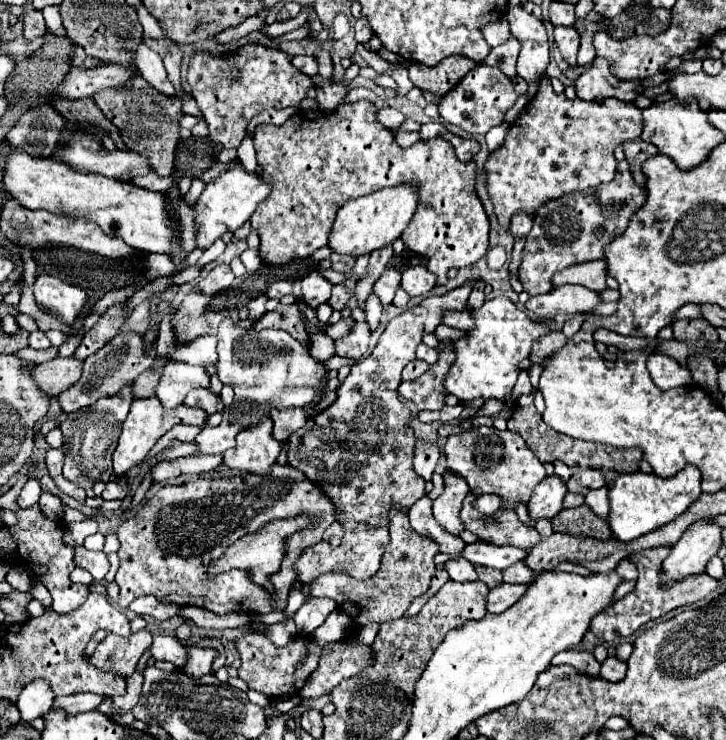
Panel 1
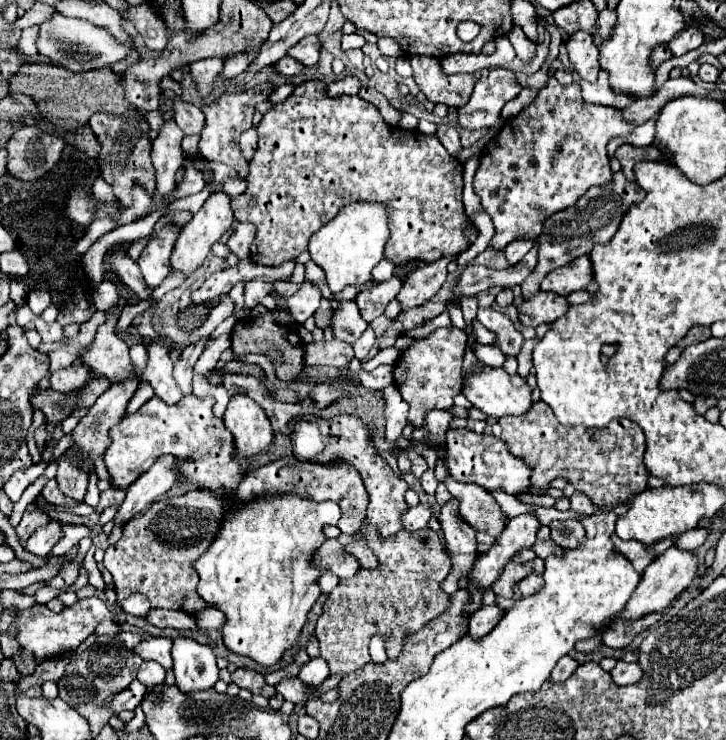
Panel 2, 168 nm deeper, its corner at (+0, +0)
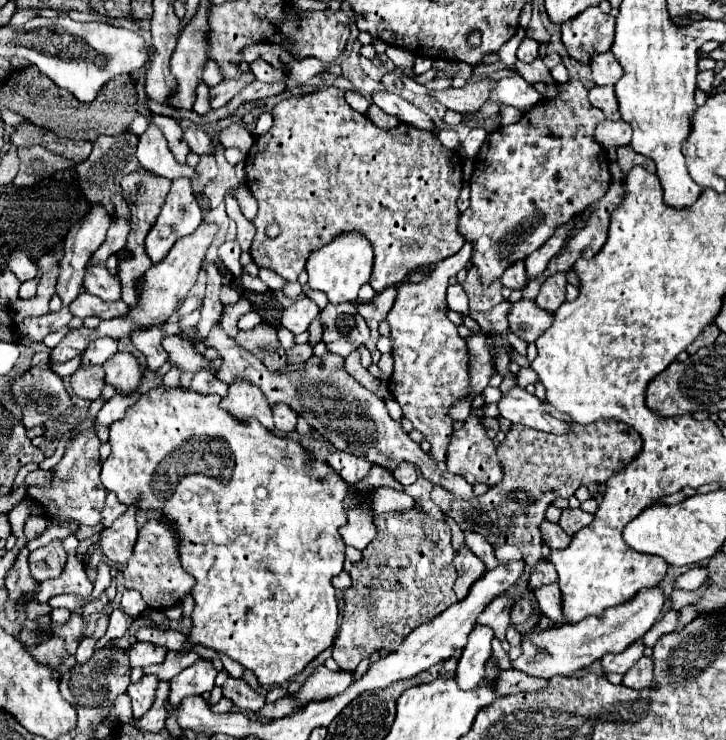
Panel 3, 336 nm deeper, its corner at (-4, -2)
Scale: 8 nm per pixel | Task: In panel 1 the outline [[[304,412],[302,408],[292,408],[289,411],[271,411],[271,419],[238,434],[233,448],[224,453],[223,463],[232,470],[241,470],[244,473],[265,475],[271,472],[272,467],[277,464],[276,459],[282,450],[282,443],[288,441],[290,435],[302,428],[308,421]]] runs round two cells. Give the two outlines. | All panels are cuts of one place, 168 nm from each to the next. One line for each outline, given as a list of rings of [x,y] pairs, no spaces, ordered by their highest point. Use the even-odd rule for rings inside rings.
[[[292,408],[289,411],[271,411],[272,435],[277,442],[285,443],[291,434],[306,424],[308,417],[304,412],[302,408]]]
[[[265,420],[238,434],[235,445],[224,453],[223,463],[232,470],[265,475],[277,464],[282,443],[272,435],[273,422]]]

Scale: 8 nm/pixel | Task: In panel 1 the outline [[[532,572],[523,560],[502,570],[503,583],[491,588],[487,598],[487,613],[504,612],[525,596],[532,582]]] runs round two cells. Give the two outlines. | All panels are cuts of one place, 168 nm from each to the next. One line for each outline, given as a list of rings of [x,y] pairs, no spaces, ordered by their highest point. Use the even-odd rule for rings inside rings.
[[[520,560],[502,570],[502,581],[503,583],[510,583],[510,584],[525,584],[532,582],[532,570],[528,568],[528,565],[523,561]]]
[[[501,583],[491,588],[487,598],[487,613],[504,612],[525,596],[531,583],[510,584]]]

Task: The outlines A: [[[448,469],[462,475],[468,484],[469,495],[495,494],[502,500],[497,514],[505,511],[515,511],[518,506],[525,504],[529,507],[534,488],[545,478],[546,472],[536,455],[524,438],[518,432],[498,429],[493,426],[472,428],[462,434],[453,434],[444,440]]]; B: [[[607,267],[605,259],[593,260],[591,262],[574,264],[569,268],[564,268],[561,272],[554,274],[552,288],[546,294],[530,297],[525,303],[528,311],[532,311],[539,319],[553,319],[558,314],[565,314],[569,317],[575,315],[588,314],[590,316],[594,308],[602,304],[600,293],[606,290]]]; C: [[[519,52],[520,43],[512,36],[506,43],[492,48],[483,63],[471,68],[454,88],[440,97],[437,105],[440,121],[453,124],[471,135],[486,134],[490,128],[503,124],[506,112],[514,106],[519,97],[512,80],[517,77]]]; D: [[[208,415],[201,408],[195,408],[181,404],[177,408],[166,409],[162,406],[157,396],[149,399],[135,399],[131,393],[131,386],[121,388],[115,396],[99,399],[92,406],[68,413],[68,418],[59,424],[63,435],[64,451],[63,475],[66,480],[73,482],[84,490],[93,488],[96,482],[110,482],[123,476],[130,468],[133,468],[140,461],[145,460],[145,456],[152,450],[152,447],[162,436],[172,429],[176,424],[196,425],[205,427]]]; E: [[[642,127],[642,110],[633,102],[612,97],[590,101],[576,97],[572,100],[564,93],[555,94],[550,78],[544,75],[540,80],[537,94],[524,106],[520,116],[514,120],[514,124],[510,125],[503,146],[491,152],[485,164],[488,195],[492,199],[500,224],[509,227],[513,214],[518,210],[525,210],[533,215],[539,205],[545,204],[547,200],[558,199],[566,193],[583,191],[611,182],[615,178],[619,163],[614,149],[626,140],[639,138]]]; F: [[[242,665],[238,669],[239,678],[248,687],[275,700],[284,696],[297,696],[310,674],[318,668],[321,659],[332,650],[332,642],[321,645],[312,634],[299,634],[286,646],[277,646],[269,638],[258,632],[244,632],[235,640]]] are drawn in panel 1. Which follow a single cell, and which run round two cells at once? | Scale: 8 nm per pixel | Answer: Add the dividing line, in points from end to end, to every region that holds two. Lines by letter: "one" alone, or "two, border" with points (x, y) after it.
A: one
B: two, border (555, 287), (563, 283), (575, 283), (585, 285), (599, 293)
C: two, border (483, 63), (497, 66), (511, 80)
D: two, border (135, 399), (122, 421), (111, 455), (112, 468), (118, 476)
E: one
F: one

